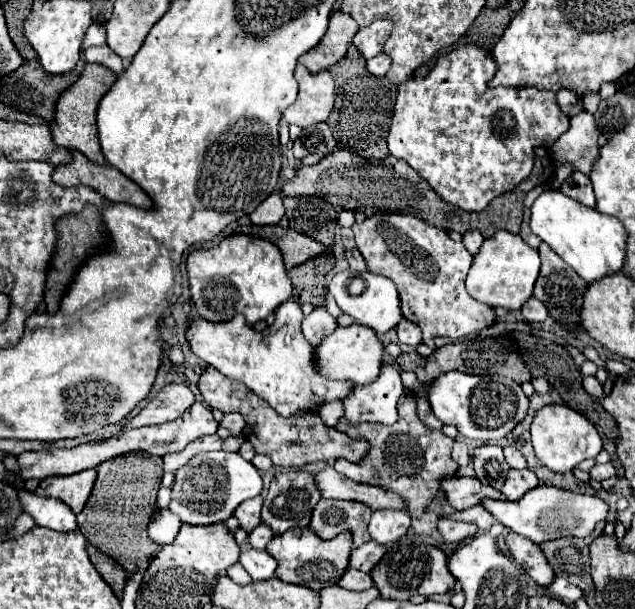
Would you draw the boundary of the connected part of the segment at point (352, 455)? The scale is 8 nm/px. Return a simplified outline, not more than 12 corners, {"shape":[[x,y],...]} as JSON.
{"shape":[[206,367],[200,393],[240,413],[244,439],[274,465],[358,463],[364,439],[318,413],[282,417],[238,379]]}

